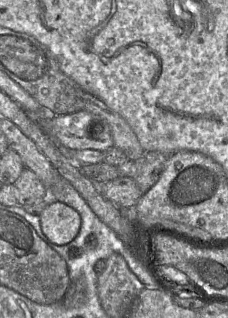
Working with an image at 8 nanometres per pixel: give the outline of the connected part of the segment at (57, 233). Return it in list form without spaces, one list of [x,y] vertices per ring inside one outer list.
[[[50,198],[50,203],[40,213],[44,234],[57,245],[73,241],[81,227],[81,216],[71,206]]]

